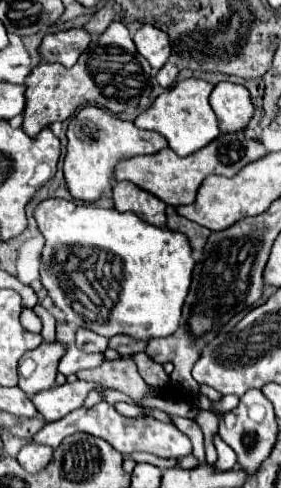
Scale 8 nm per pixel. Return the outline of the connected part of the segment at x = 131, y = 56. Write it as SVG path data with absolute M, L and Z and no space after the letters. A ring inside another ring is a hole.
M111 24L101 36L93 38L75 66L63 68L57 62L41 62L25 78L25 86L27 106L23 112L23 132L35 138L53 122L67 120L83 104L93 104L113 114L123 112L127 106L137 106L143 96L151 94L151 66L137 52L129 30L123 24Z

